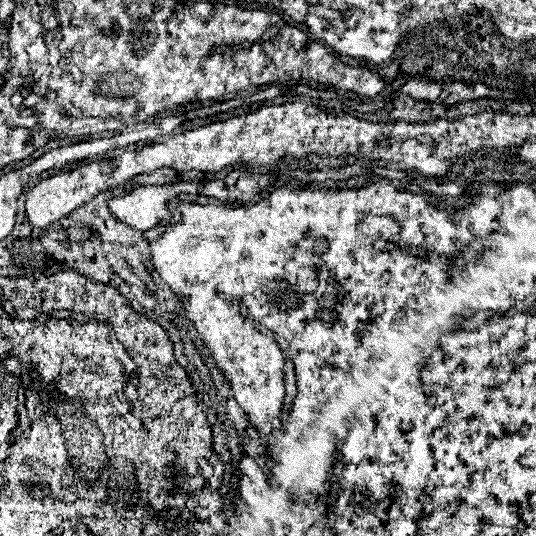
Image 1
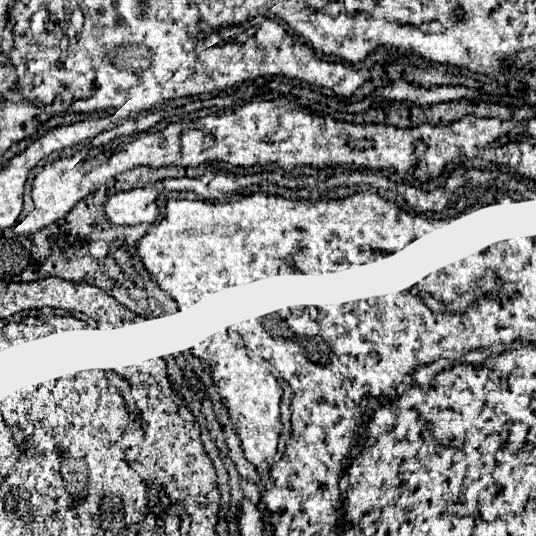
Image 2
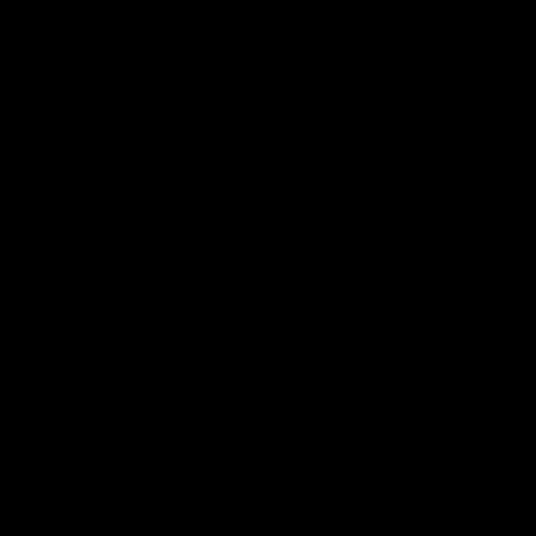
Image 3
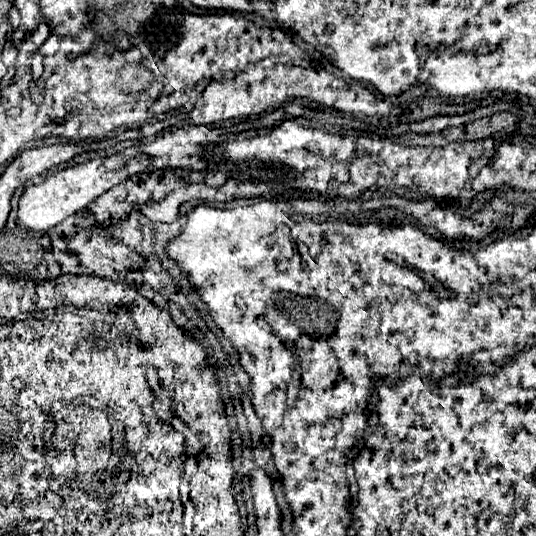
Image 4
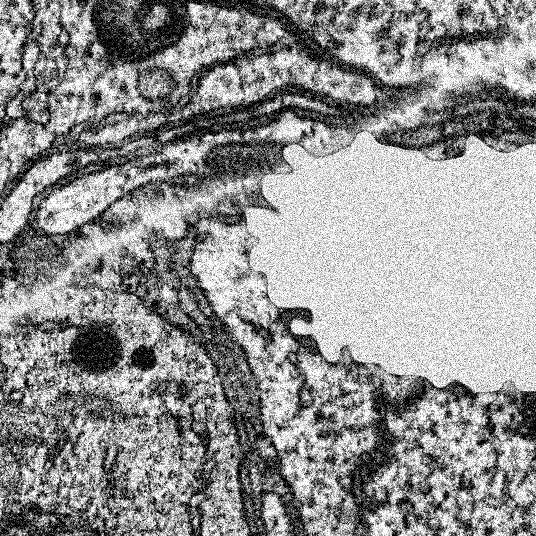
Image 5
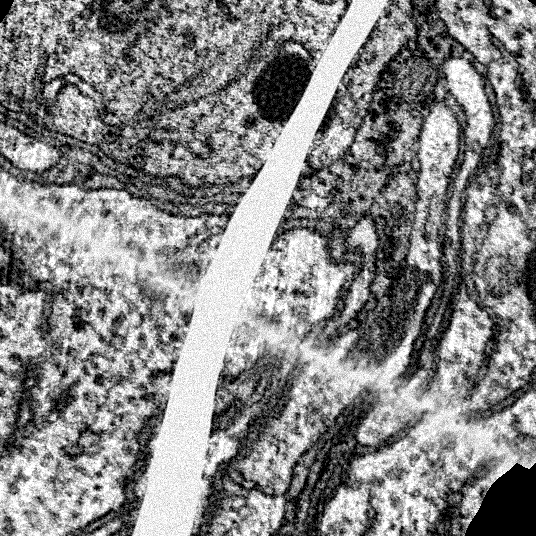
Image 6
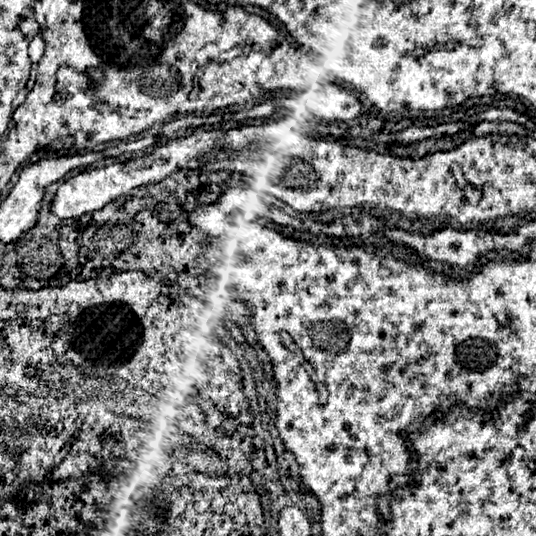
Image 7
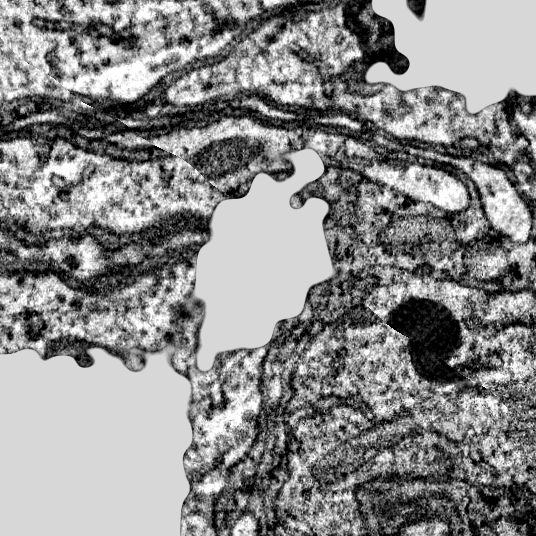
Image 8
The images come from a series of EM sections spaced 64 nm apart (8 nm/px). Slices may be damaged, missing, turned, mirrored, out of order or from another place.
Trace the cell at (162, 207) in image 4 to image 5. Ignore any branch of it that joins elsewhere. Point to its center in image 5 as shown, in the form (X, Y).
(174, 226)

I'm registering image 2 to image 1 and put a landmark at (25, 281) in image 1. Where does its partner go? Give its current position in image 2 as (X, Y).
(4, 281)

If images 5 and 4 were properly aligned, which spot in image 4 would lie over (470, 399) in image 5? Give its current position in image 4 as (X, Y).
(487, 404)

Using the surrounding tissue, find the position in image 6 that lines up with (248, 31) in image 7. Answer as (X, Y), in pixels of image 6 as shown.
(497, 381)

